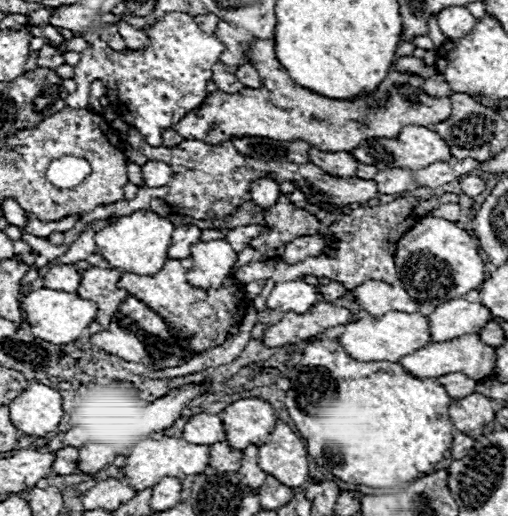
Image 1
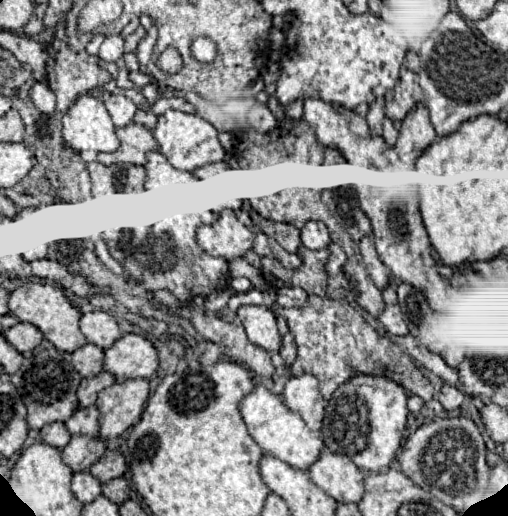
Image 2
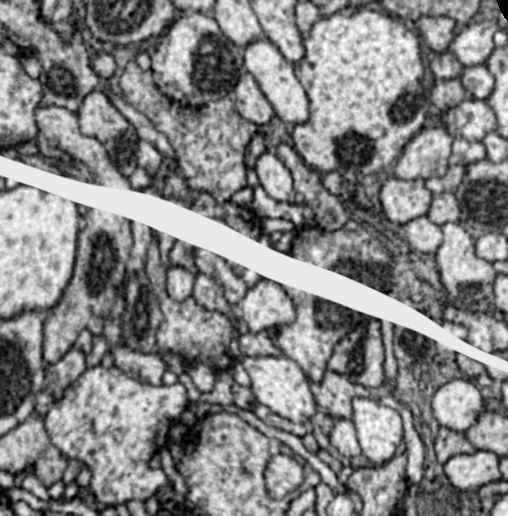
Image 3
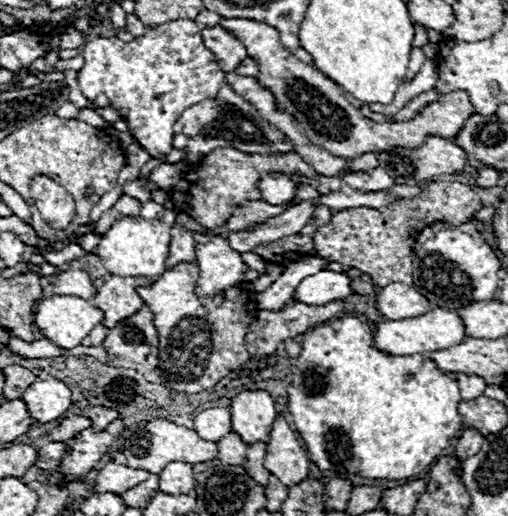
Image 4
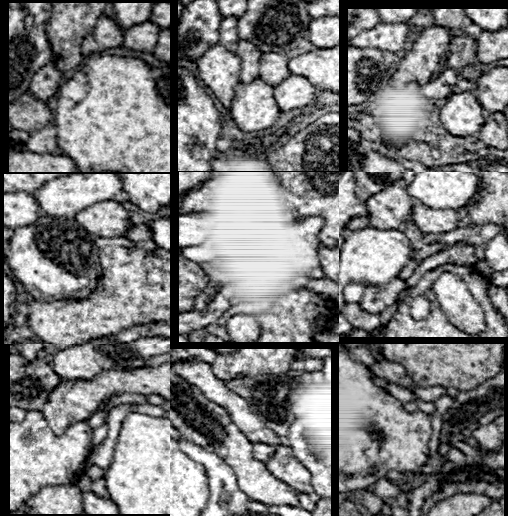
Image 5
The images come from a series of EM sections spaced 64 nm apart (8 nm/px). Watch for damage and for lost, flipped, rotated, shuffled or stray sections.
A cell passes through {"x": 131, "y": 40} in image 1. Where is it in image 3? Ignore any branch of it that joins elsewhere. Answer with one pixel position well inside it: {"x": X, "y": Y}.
{"x": 75, "y": 466}

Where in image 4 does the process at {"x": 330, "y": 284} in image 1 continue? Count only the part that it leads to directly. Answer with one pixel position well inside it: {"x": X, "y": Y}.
{"x": 362, "y": 285}

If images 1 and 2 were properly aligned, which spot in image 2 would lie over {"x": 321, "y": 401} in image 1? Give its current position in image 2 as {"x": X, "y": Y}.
{"x": 181, "y": 406}

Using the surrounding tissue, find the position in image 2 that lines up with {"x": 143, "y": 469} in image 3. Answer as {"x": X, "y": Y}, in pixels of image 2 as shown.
{"x": 297, "y": 10}

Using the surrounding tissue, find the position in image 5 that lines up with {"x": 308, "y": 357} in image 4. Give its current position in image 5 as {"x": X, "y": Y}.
{"x": 202, "y": 158}

